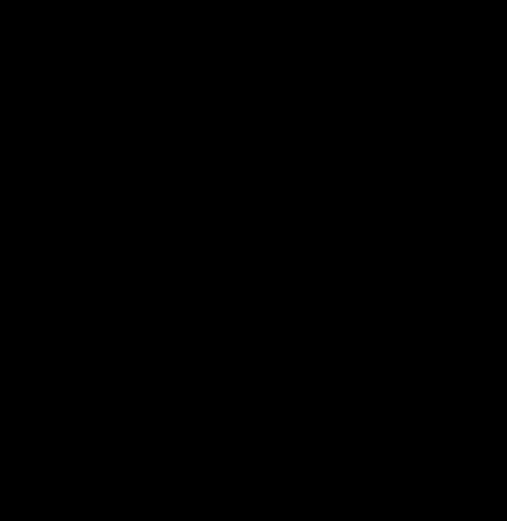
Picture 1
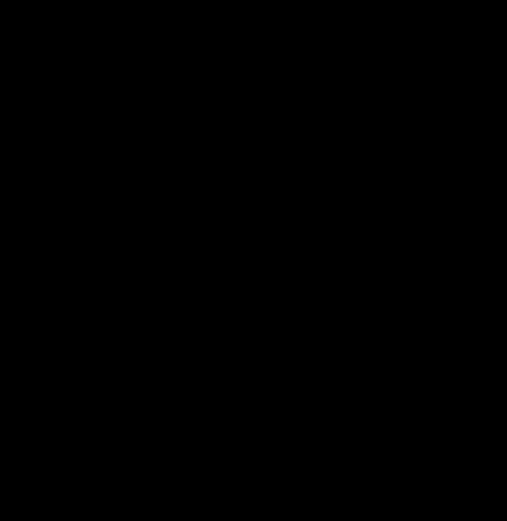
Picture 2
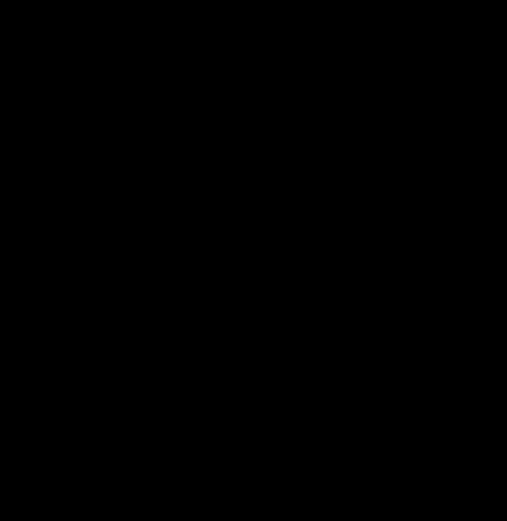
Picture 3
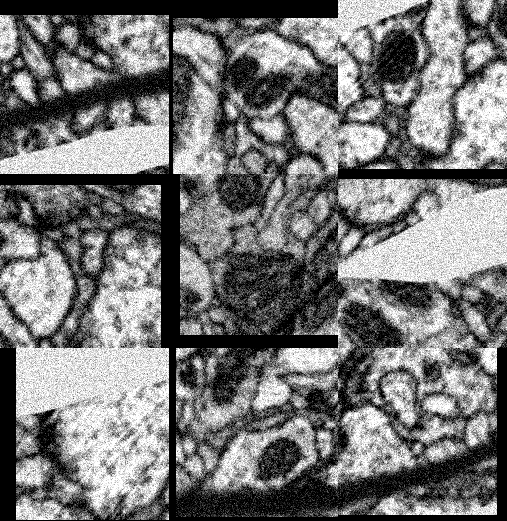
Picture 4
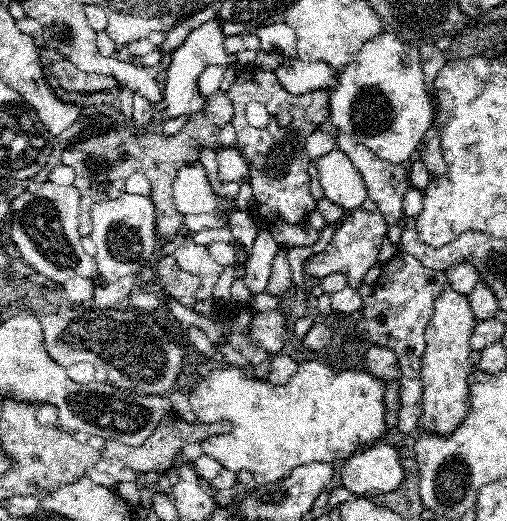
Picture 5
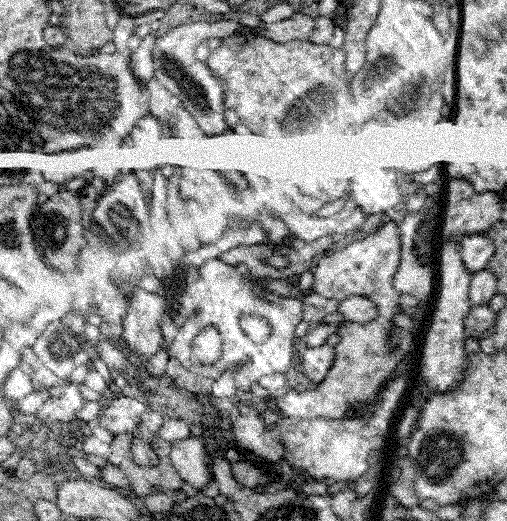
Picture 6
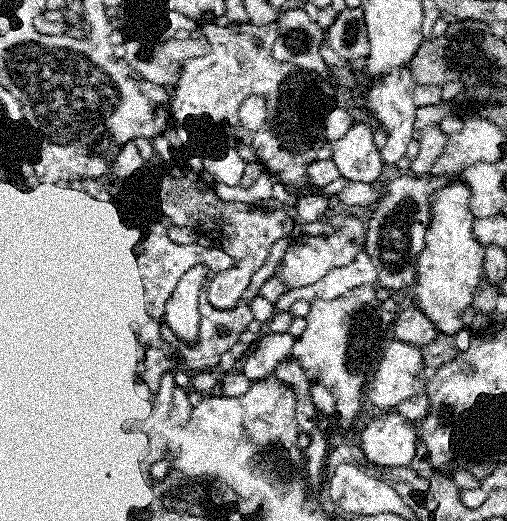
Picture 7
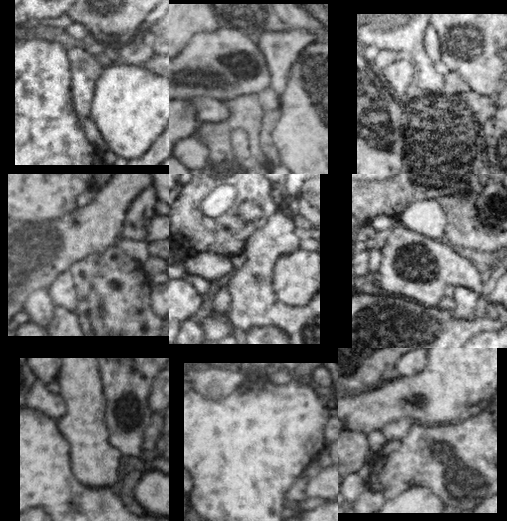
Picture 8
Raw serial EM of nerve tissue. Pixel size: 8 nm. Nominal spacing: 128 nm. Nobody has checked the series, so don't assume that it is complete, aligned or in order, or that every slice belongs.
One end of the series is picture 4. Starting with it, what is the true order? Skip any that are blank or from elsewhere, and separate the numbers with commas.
4, 8, 5, 6, 7

